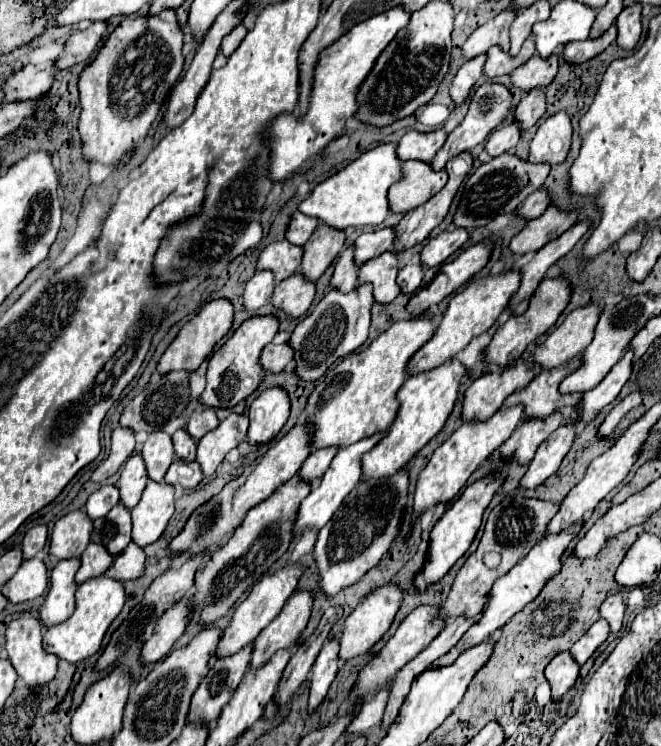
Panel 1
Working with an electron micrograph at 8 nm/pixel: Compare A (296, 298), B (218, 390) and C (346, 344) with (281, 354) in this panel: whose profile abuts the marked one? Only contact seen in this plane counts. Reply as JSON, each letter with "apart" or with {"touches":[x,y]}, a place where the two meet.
{"A":"apart","B":{"touches":[260,355]},"C":{"touches":[293,349]}}

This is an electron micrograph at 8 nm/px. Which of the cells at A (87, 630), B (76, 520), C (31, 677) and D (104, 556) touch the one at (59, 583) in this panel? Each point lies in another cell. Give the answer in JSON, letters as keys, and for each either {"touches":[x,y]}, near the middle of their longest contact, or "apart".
{"A":{"touches":[71,614]},"B":{"touches":[67,557]},"C":{"touches":[40,619]},"D":{"touches":[76,571]}}

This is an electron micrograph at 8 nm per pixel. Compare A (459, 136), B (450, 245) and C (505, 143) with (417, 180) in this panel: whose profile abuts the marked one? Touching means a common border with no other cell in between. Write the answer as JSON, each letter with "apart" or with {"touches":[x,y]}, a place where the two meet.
{"A":{"touches":[435,168]},"B":"apart","C":"apart"}

